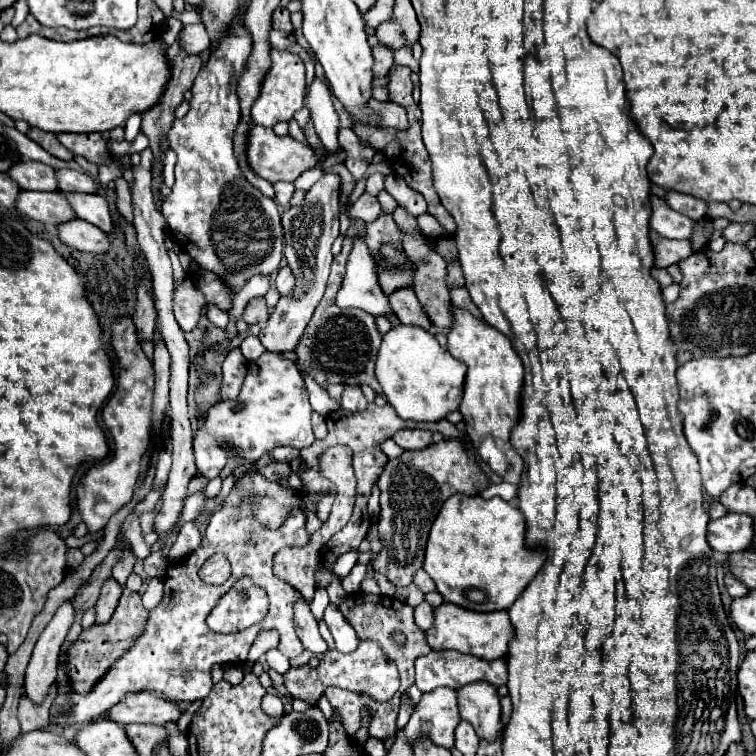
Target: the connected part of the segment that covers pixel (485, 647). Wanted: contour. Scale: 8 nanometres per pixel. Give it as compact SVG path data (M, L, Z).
M443 602L441 606L433 608L433 626L425 630L425 640L431 646L431 650L457 650L465 654L473 654L483 660L497 660L507 654L509 640L513 636L513 626L509 622L509 614L505 610L501 612L473 612L467 608L461 608L451 602Z

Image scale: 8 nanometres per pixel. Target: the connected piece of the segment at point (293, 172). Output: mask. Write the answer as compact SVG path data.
M253 126L249 132L249 142L247 142L247 158L249 158L249 166L253 168L255 174L259 174L261 178L273 182L295 182L305 170L315 168L319 164L319 158L315 156L313 148L293 140L291 136L277 136L273 132L273 128L265 128L265 126Z

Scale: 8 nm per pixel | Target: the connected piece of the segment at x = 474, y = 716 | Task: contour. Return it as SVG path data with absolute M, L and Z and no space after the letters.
M487 682L467 684L457 690L461 718L471 722L481 740L493 740L503 732L497 690Z

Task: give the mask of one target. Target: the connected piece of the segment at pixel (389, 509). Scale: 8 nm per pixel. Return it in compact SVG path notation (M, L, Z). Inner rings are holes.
M441 440L423 450L403 452L399 458L387 462L387 468L377 482L381 490L379 536L383 540L383 550L373 558L373 568L383 572L393 586L411 584L413 574L423 566L429 530L443 502L453 494L477 496L489 486L489 478L457 440Z

